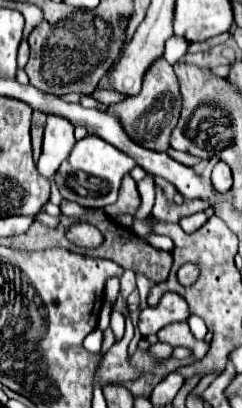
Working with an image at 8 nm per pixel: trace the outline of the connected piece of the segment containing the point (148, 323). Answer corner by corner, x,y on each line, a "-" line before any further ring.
164,293
156,307
146,307
140,311
138,329
144,335
158,333
162,327
176,323
176,321
188,321
190,309
188,303
178,293

